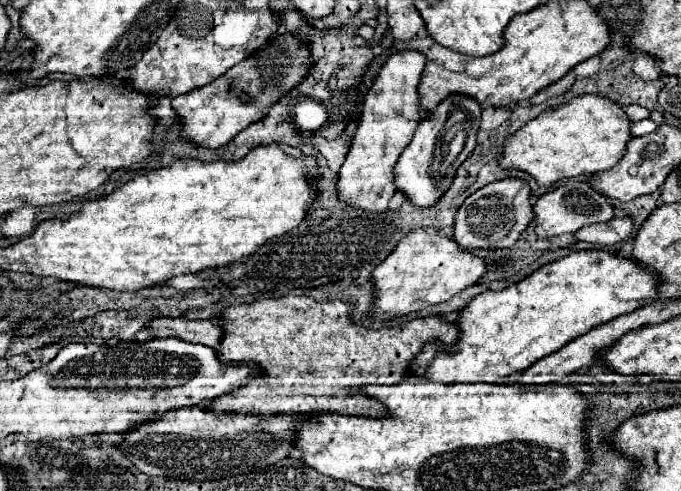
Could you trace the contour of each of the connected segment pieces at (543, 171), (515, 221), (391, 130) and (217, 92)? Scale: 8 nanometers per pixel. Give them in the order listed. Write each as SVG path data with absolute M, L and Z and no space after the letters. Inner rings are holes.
M579 96L557 108L541 112L535 120L527 122L511 138L507 138L499 166L503 170L521 170L545 188L565 178L595 174L619 162L619 156L631 140L629 126L631 122L619 104L601 96Z
M507 178L495 184L483 186L471 200L465 200L455 214L455 232L453 240L461 248L511 248L521 232L531 224L531 194L529 186L523 180Z
M415 50L391 54L391 58L387 58L387 62L381 66L375 84L365 96L359 128L355 132L347 158L339 170L337 196L345 204L373 214L381 214L387 210L387 204L395 194L393 186L395 160L411 142L413 132L421 120L417 84L423 68L425 56L417 54Z
M281 34L271 40L267 48L257 50L251 58L229 68L223 76L219 76L219 80L213 80L211 84L189 92L189 96L173 98L171 106L181 118L179 136L187 142L193 142L195 146L219 148L227 144L237 132L241 132L241 128L247 128L249 124L261 120L275 102L279 102L289 90L301 84L309 74L311 48L307 44L299 44L301 42L295 36ZM243 94L251 96L249 104L241 102Z

